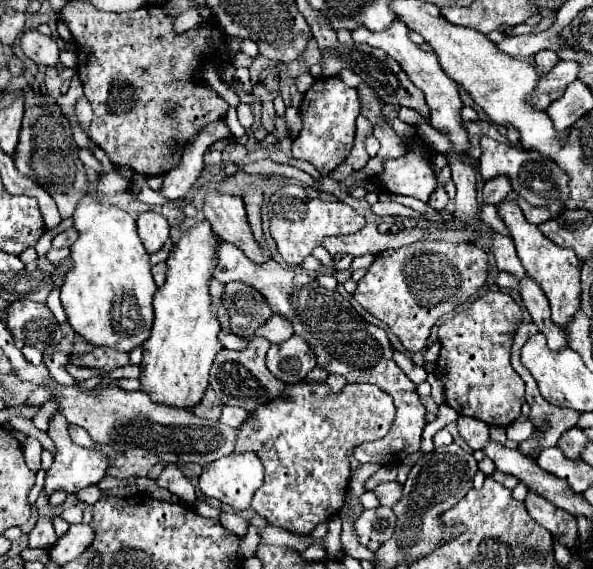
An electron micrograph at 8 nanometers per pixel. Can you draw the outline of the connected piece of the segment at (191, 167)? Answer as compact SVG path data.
M219 119L217 123L207 123L197 137L187 141L181 163L163 175L163 185L161 185L159 193L165 199L183 199L189 193L189 189L193 187L193 183L197 181L197 177L201 175L205 151L215 141L229 137L229 135L231 135L231 131L229 131L225 119Z

